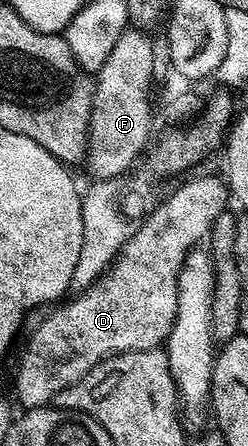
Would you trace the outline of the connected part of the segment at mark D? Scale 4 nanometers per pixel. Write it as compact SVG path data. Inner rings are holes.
M220 177L195 178L185 183L166 202L164 199L138 225L142 225L138 230L136 227L136 230L130 233L125 247L100 278L86 285L89 287L78 298L70 297L53 308L58 310L51 311L38 324L17 368L17 402L21 408L36 410L48 407L52 398L54 401L67 387L83 380L85 373L102 358L111 354L125 354L128 350L150 350L166 341L176 320L176 309L179 305L177 285L184 260L200 243L197 241L212 231L217 217L226 213L225 198L227 199L227 186Z

